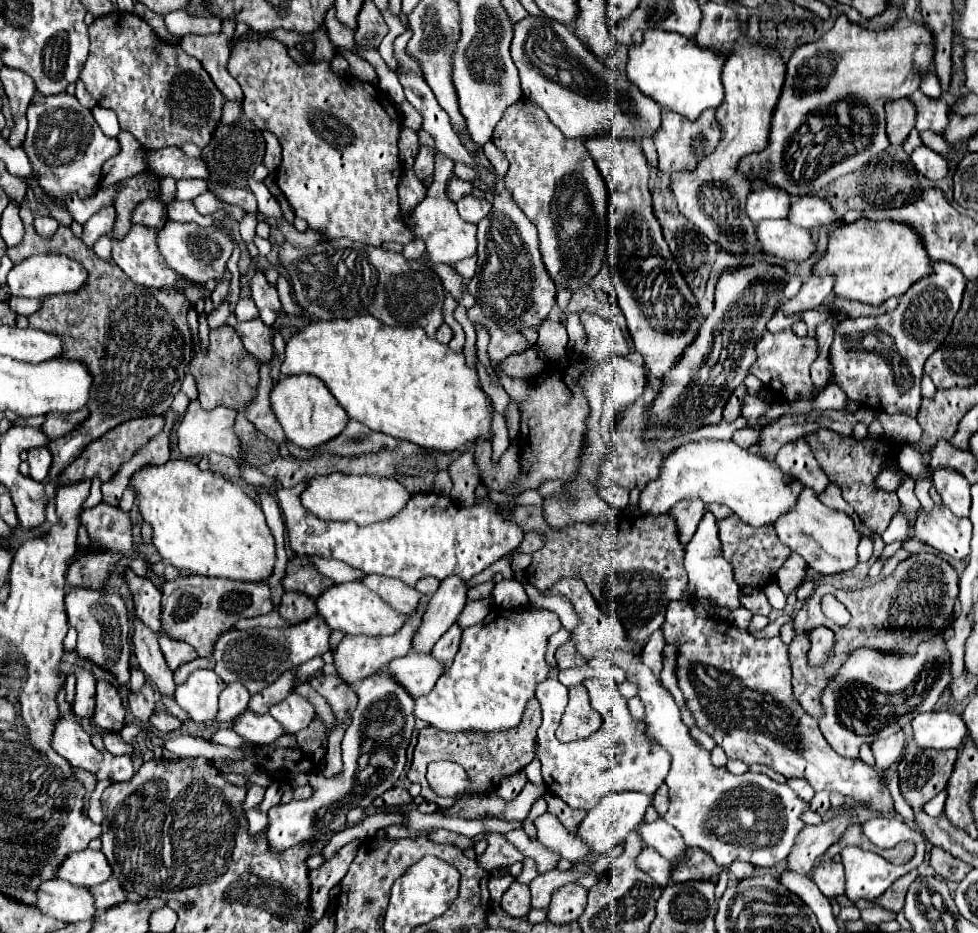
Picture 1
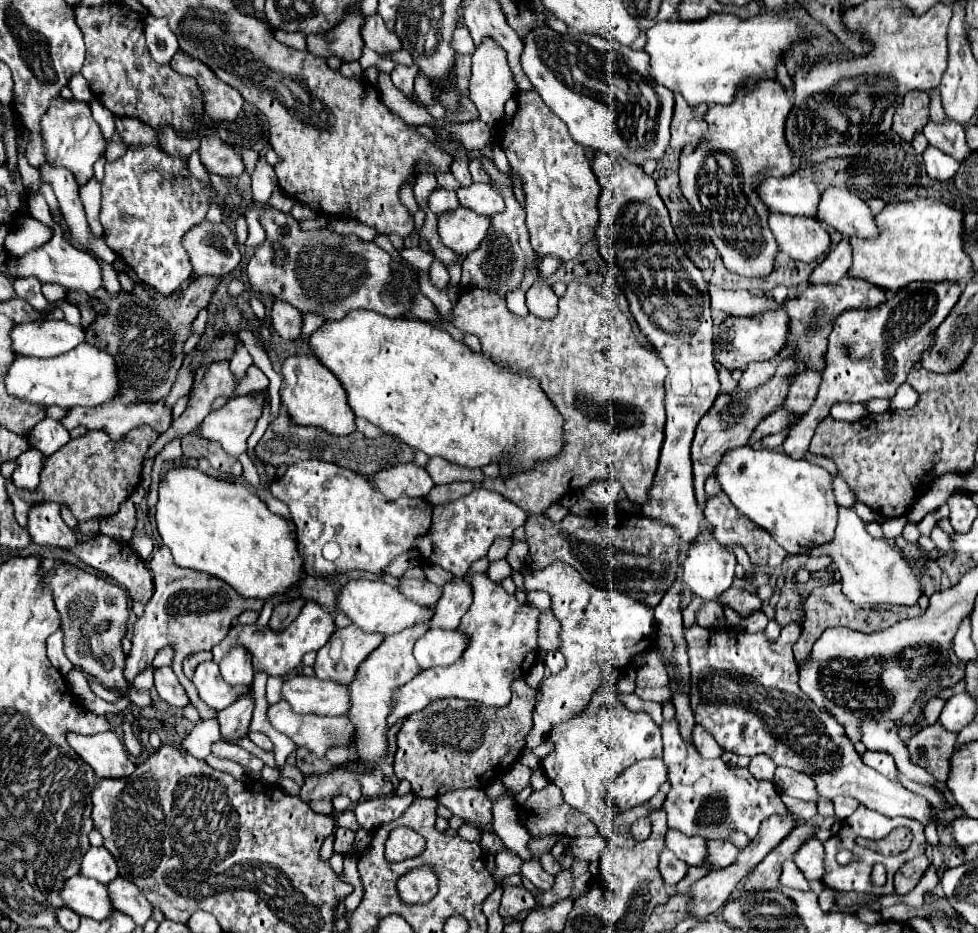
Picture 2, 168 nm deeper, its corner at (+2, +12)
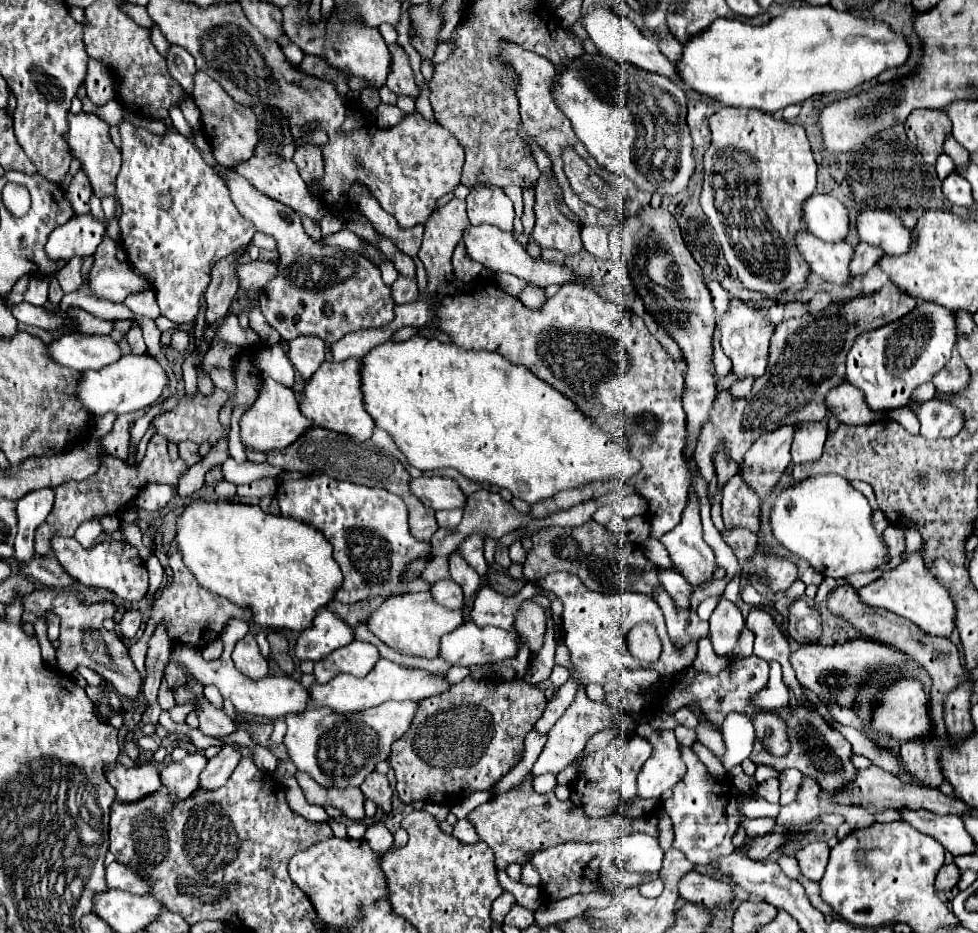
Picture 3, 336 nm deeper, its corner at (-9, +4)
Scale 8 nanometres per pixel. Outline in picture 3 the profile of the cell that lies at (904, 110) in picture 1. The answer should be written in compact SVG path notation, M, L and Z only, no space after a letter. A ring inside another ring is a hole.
M942 109L912 111L904 123L910 143L920 151L924 163L934 165L942 153L942 143L952 131L952 123Z

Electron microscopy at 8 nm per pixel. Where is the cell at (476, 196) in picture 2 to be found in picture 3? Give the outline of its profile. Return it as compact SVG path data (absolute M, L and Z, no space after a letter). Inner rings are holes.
M476 185L466 197L468 219L472 225L494 225L502 231L512 231L514 205L500 187Z

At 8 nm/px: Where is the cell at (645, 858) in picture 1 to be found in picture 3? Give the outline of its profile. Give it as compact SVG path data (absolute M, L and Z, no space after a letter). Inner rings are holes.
M698 871L686 873L678 881L678 891L684 899L702 903L708 909L714 907L726 907L728 901L734 899L734 893L726 881L712 879L710 875L702 875Z

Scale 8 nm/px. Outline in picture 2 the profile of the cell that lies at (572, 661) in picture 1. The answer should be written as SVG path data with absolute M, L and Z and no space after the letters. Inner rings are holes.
M541 611L539 615L537 645L543 651L553 651L559 647L559 621L551 611Z

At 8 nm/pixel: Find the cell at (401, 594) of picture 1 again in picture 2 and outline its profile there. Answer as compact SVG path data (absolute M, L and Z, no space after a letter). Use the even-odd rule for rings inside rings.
M403 577L399 589L409 599L415 599L415 603L423 603L427 607L433 607L443 595L443 589L439 585L427 581L427 579L407 579L407 577Z

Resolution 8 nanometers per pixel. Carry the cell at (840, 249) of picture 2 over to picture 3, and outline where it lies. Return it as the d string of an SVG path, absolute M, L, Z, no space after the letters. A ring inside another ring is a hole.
M858 243L854 247L854 259L850 261L850 275L856 277L856 275L866 273L870 267L876 265L876 261L882 253L884 251L880 247L872 247L868 243Z

